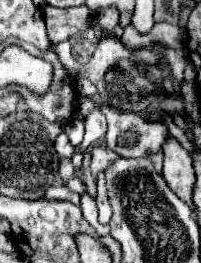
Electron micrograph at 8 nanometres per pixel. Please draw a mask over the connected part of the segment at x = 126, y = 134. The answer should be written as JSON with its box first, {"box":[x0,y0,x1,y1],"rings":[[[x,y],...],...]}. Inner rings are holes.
{"box":[79,97,169,158],"rings":[[[85,97],[83,102],[80,103],[79,114],[85,118],[94,109],[105,112],[105,118],[107,118],[107,134],[105,134],[103,144],[109,150],[113,150],[115,154],[123,156],[123,158],[153,158],[155,152],[165,142],[165,138],[169,136],[169,132],[167,132],[167,128],[163,124],[159,124],[159,122],[147,122],[143,116],[133,114],[133,112],[123,112],[123,110],[115,110],[115,108],[103,106],[103,104],[99,104],[97,100],[93,100],[91,97]]]}

